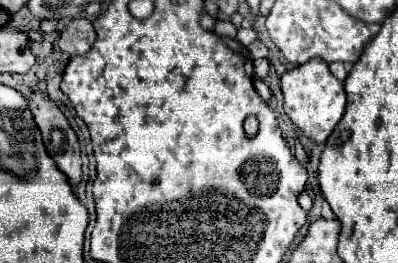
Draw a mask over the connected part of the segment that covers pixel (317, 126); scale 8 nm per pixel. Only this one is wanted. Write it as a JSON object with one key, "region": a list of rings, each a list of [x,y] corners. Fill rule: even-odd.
{"region":[[[313,57],[311,61],[285,71],[281,77],[281,91],[285,95],[285,113],[289,115],[289,119],[309,139],[313,139],[315,143],[325,143],[345,111],[343,83],[331,75],[327,63],[319,57]]]}

